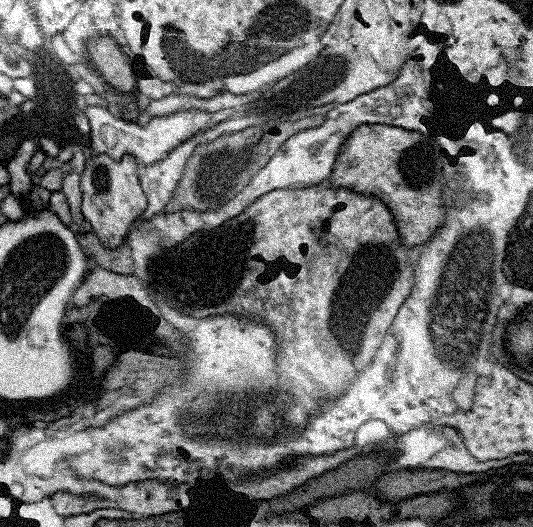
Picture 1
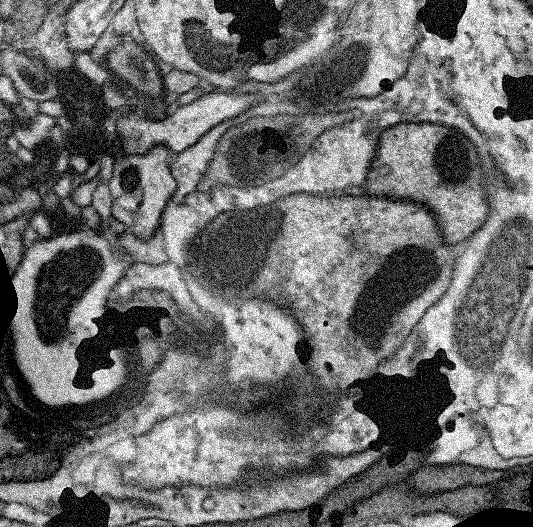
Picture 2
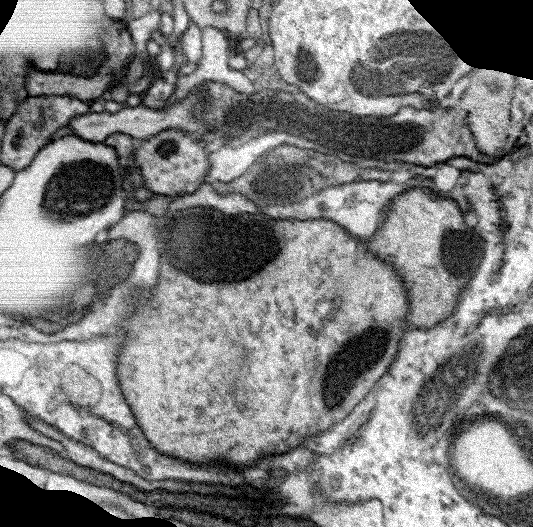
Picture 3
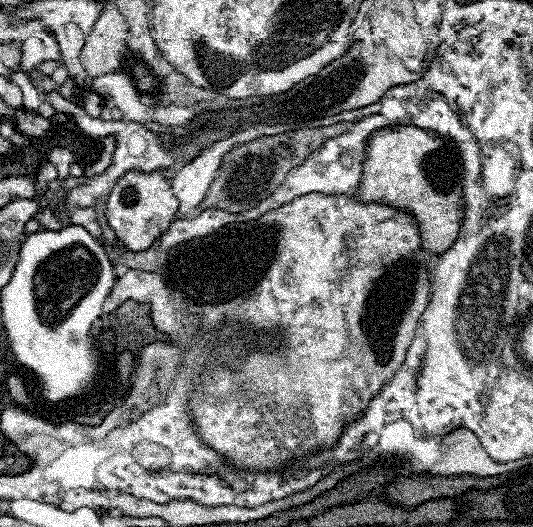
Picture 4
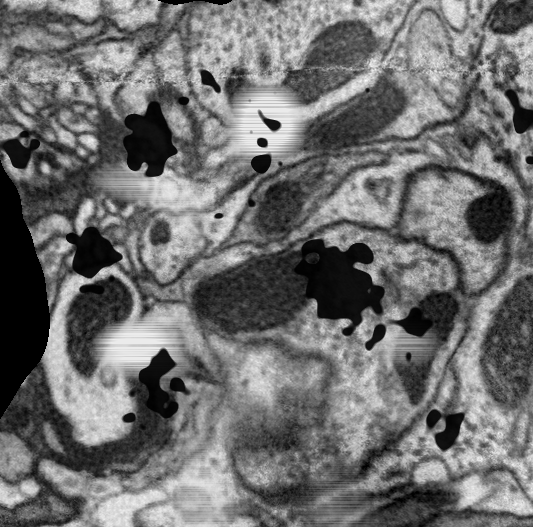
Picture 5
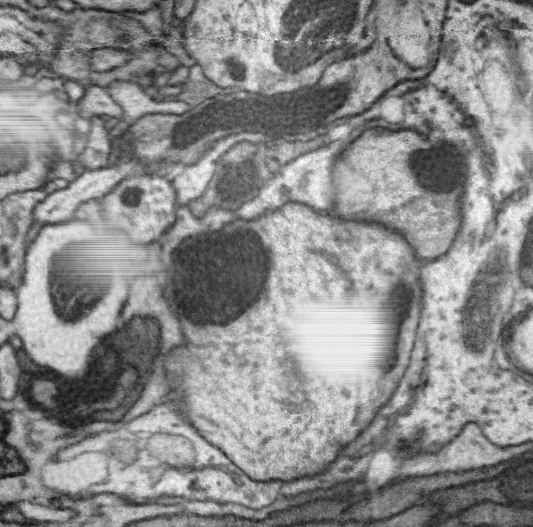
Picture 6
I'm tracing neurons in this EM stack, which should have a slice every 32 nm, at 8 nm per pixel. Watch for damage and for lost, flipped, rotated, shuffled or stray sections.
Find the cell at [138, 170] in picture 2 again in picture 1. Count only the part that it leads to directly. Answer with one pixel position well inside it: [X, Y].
[112, 192]

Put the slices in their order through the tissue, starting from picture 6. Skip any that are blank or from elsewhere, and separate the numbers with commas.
6, 3, 4, 5, 1, 2

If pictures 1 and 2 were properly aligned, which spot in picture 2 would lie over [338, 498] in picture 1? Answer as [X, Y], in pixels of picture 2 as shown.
[367, 499]

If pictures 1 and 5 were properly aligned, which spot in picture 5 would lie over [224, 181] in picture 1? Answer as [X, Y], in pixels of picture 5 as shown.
[289, 209]

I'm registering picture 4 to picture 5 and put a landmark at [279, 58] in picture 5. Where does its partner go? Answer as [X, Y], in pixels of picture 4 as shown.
[243, 25]

